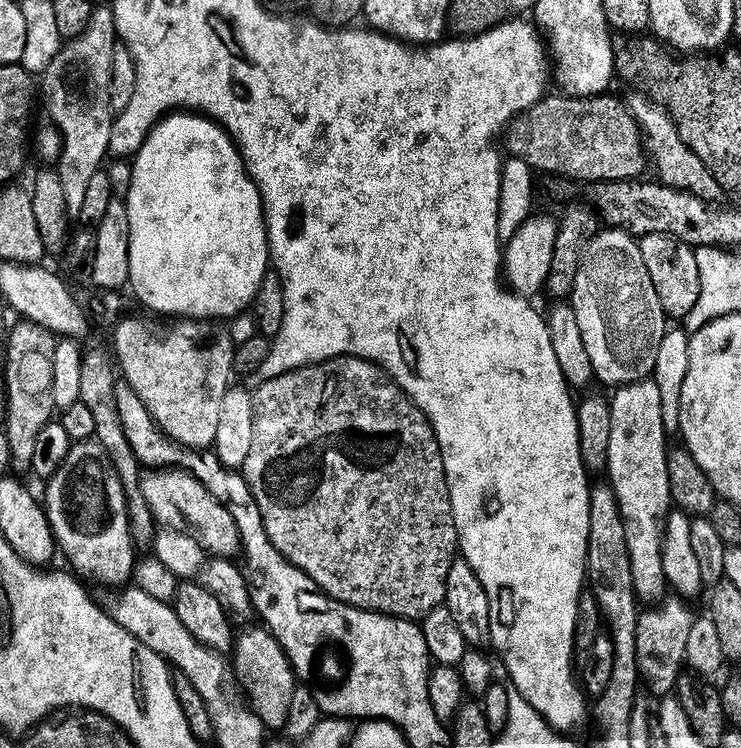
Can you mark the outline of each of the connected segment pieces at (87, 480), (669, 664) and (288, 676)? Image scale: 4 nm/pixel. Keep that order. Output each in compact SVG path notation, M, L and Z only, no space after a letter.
M94 438L73 443L60 467L47 477L46 484L48 489L42 495L44 512L52 527L57 549L72 563L71 571L85 581L93 580L113 590L123 589L133 579L138 548L128 524L128 496L124 493L120 475L108 451Z
M672 594L669 600L661 602L657 608L644 608L636 627L636 670L639 679L656 695L664 698L675 693L676 683L686 668L690 630L694 615L679 595Z
M263 626L248 628L242 634L240 632L230 652L230 665L255 719L260 720L265 729L283 729L298 681L287 654L271 632Z

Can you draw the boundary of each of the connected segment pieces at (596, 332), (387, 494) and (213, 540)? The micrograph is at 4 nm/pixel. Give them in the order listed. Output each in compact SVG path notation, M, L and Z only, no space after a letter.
M619 228L603 231L597 231L593 240L583 245L570 303L578 314L578 330L582 330L582 342L586 342L586 354L590 354L593 377L604 384L623 386L636 383L647 368L649 371L657 343L666 330L666 317L642 262L637 237Z
M336 356L320 364L307 364L305 368L263 381L259 386L260 389L252 392L254 440L250 442L250 454L246 454L242 475L264 519L269 542L297 571L303 572L319 591L339 604L413 622L439 609L444 604L448 589L449 568L458 556L458 537L456 525L452 522L452 507L448 501L448 484L444 481L440 447L424 413L415 407L383 368L356 356Z
M177 466L153 471L145 471L141 475L140 490L157 525L190 534L190 538L194 538L194 542L198 542L198 546L202 546L209 557L232 558L235 557L235 552L241 551L236 524L230 510L218 498L214 498L210 490L206 490L206 486L198 482L198 478Z

